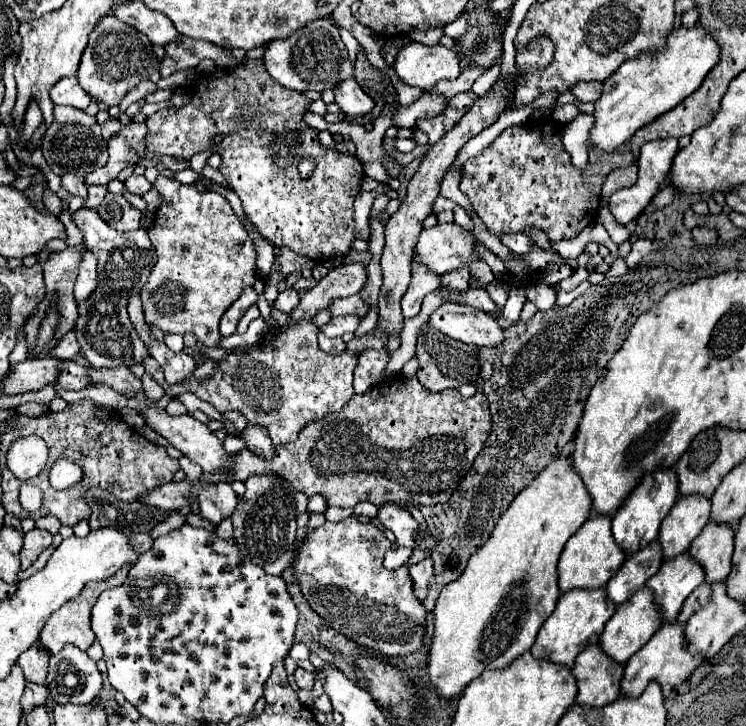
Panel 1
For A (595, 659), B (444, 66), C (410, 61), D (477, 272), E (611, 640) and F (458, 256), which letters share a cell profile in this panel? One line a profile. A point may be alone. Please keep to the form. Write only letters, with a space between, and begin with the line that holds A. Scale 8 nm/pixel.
A
B C
D
E
F

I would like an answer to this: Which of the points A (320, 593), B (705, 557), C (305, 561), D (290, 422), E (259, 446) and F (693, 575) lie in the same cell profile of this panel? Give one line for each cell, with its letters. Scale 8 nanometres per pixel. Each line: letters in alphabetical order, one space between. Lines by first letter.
A C
B
D
E
F

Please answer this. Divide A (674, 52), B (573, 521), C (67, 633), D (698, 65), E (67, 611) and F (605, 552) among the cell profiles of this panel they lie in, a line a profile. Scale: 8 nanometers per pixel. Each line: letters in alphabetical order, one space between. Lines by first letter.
A D
B
C E
F

